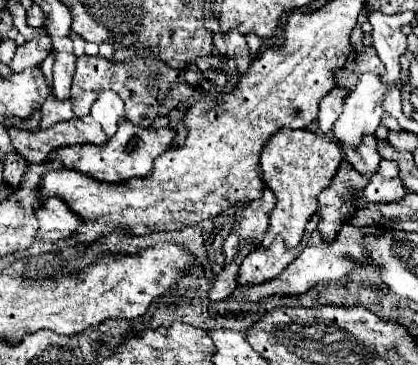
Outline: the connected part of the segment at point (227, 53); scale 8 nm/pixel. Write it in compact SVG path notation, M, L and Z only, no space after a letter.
M229 31L229 33L223 33L223 35L213 35L213 43L215 43L215 47L217 47L221 57L233 59L237 63L237 69L239 69L241 75L247 73L253 57L251 57L251 51L247 47L245 37L239 31Z

